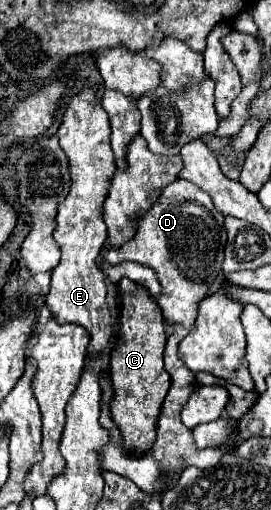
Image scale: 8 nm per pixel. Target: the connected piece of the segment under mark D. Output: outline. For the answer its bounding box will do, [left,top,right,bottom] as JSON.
[105,179,223,331]

